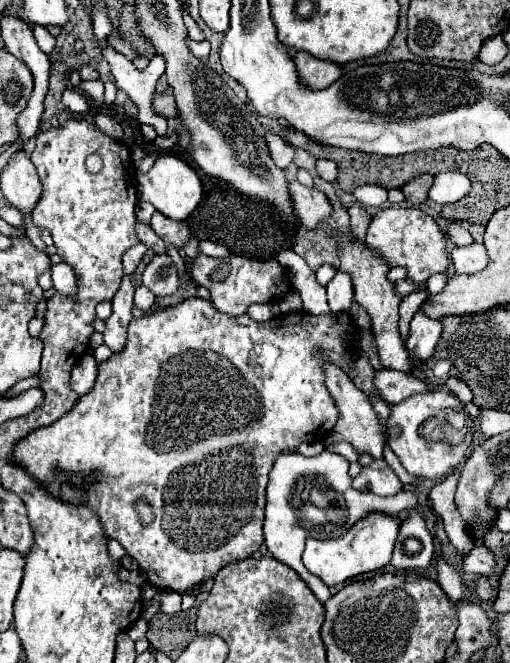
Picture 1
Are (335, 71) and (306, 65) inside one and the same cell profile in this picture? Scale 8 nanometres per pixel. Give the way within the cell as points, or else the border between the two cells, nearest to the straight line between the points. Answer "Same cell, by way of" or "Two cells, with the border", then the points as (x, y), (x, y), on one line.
Same cell, by way of (320, 64)

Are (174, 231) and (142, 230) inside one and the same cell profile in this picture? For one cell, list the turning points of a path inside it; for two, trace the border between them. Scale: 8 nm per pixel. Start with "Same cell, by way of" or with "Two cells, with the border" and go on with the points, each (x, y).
Two cells, with the border (150, 225), (150, 227), (155, 231), (155, 234), (157, 234), (159, 238), (162, 238), (165, 241), (167, 248)

